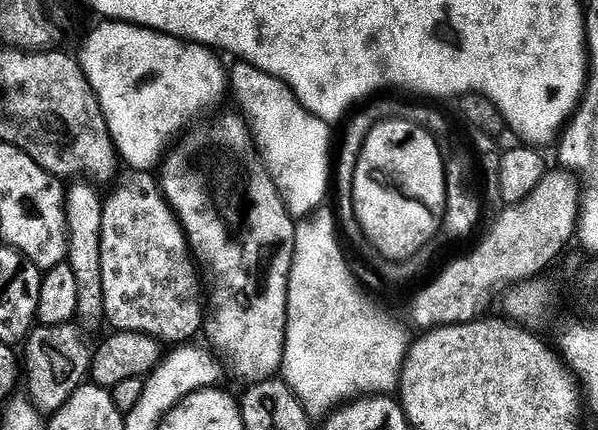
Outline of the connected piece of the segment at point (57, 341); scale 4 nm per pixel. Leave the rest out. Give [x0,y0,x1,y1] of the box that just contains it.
[25,323,94,414]

